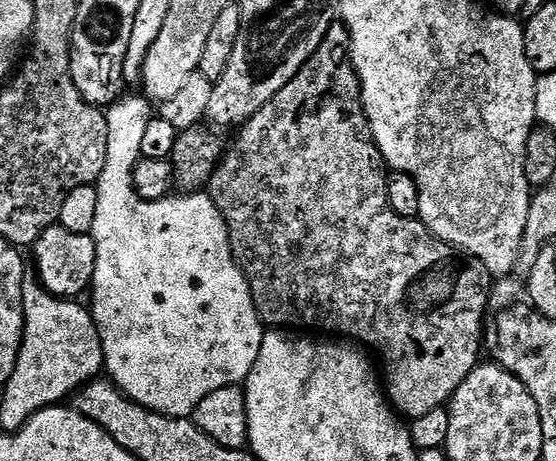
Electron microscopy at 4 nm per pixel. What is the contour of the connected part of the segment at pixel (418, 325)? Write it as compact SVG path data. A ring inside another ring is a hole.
M333 21L307 64L303 64L303 68L263 109L252 114L245 125L236 131L237 139L230 150L228 147L224 151L220 164L211 176L207 193L215 208L219 208L225 226L229 229L233 259L245 274L257 315L266 327L296 328L301 332L326 330L329 333L326 335L340 336L370 351L377 350L378 356L385 361L383 389L394 411L412 420L426 415L432 409L444 407L459 384L463 384L465 377L479 364L480 358L477 357L481 354L481 325L485 322L485 309L491 306L491 275L478 258L470 258L468 254L458 252L454 247L434 238L422 221L399 216L389 207L386 162L381 158L380 150L372 138L364 106L361 102L353 102L353 98L361 98L361 94L353 94L353 90L361 90L361 82L357 78L353 60L349 57L349 46L350 34L345 23Z

